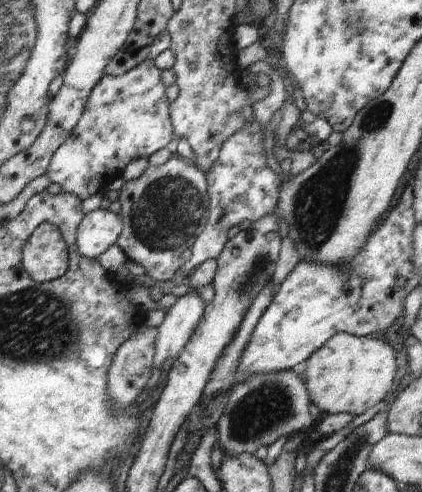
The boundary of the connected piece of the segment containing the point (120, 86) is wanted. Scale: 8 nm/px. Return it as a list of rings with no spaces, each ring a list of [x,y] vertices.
[[[148,57],[123,75],[104,75],[99,80],[89,94],[81,119],[51,158],[46,173],[52,183],[83,201],[106,189],[131,160],[148,159],[169,145],[175,133],[161,72]]]

